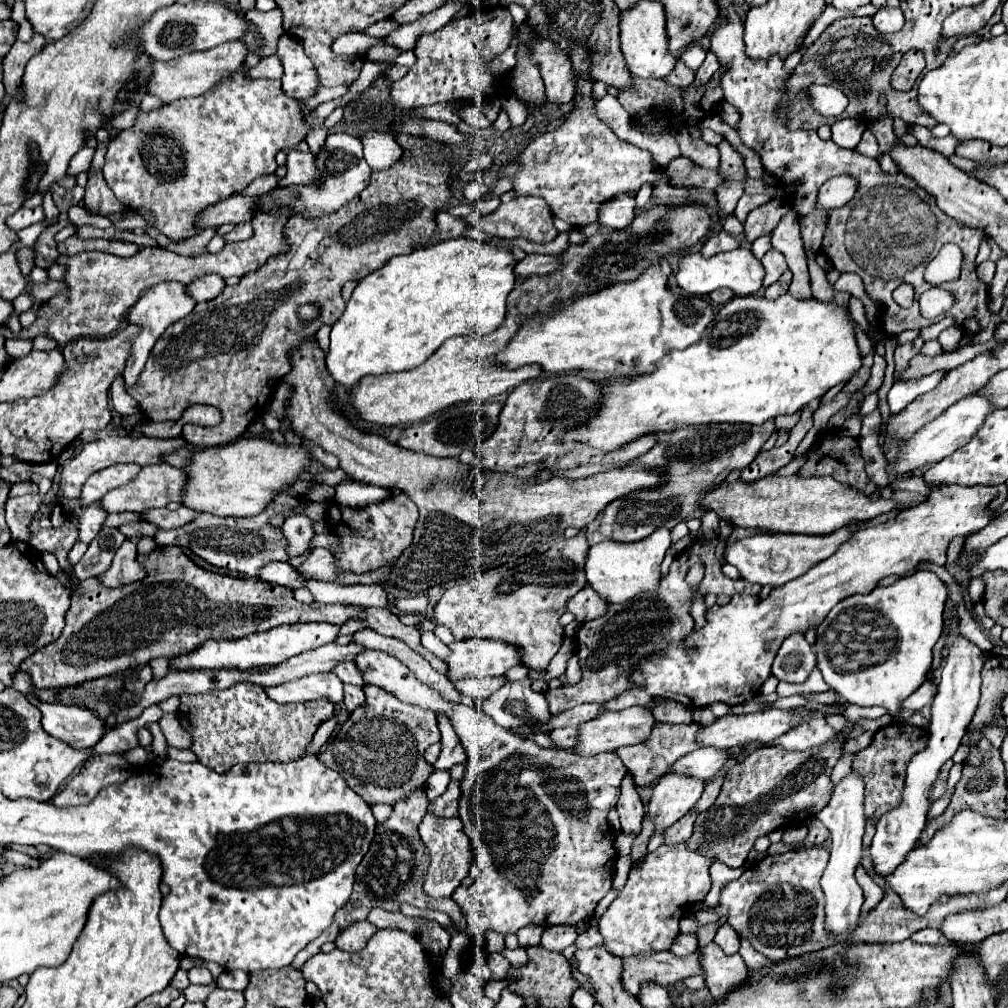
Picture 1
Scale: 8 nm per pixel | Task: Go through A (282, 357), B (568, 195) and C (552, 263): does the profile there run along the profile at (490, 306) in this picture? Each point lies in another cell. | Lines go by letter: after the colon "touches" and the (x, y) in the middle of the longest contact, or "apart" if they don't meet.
A: touches (386, 263)
B: apart
C: touches (514, 270)

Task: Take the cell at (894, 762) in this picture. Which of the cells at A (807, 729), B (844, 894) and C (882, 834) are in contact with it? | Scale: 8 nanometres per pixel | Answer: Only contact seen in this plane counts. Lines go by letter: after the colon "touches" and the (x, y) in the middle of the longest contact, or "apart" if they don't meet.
A: apart
B: touches (864, 791)
C: touches (905, 777)

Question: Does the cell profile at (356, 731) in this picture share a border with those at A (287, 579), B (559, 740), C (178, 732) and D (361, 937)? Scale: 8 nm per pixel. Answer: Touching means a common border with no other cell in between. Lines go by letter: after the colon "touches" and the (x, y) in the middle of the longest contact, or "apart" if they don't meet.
A: apart
B: apart
C: apart
D: apart

